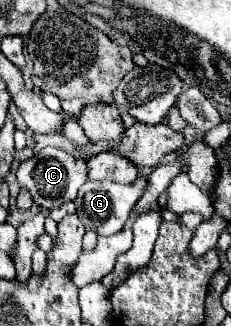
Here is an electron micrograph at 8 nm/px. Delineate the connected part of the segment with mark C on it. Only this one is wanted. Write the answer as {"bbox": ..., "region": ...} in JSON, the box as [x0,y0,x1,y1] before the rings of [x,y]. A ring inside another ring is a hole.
{"bbox":[17,146,87,210],"region":[[[47,146],[19,164],[17,180],[23,188],[27,188],[31,192],[33,200],[39,206],[53,210],[69,200],[75,200],[79,188],[87,182],[87,164],[81,156],[69,154],[69,152],[55,148],[55,146]]]}

